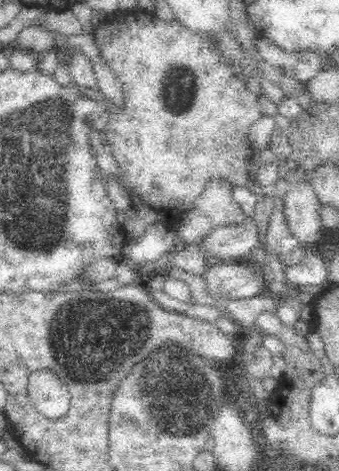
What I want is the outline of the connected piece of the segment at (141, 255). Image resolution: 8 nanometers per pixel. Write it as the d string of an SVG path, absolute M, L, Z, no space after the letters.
M162 224L148 226L144 237L123 247L124 253L128 253L136 261L155 261L161 259L162 253L170 249L174 243L175 229Z

